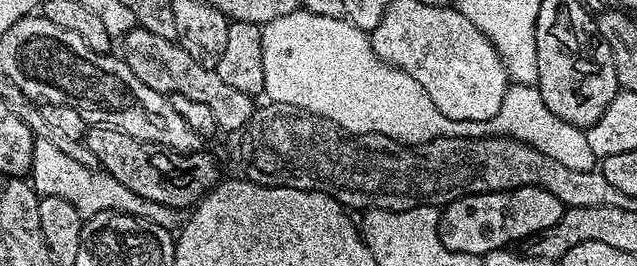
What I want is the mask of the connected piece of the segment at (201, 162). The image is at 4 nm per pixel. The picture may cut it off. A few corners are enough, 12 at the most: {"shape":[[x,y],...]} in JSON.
{"shape":[[110,126],[87,129],[95,163],[175,212],[220,181],[206,152],[181,154]]}

